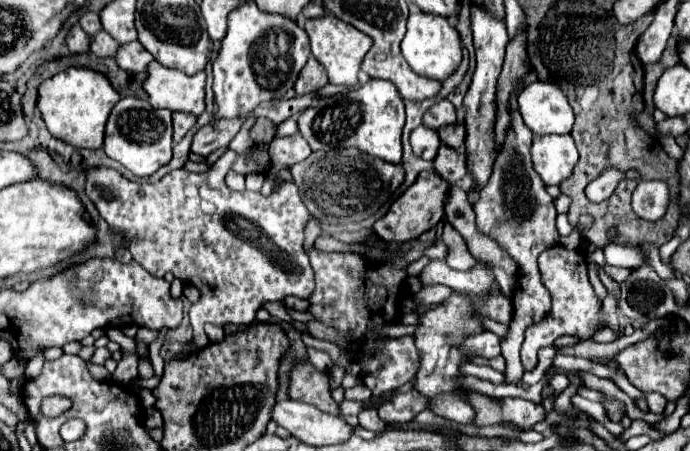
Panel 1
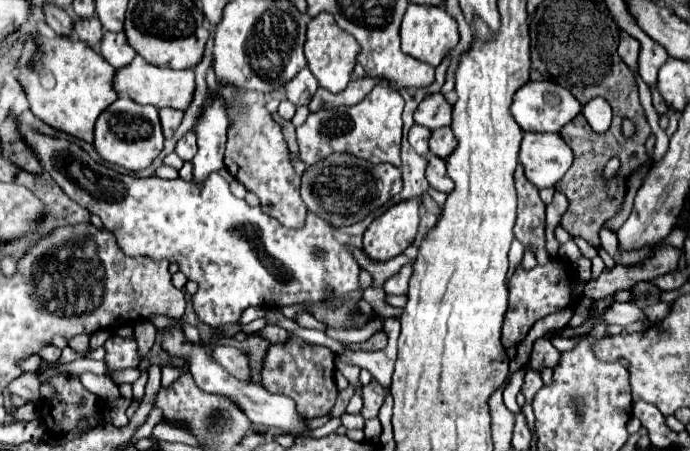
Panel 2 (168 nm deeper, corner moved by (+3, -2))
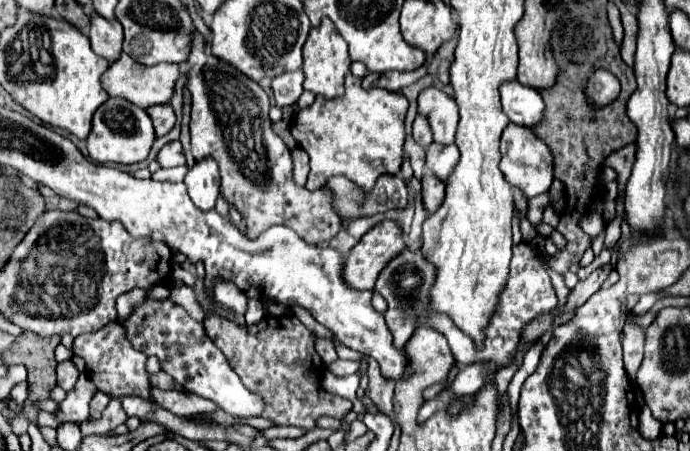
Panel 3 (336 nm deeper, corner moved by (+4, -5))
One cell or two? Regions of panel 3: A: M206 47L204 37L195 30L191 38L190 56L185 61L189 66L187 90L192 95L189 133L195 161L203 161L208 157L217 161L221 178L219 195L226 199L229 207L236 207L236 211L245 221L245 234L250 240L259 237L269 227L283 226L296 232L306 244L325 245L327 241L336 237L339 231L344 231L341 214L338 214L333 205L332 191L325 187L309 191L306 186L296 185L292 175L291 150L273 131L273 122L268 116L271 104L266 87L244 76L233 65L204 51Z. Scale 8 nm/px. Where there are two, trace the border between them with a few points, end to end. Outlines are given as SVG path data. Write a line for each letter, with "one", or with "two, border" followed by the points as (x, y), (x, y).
A: one

